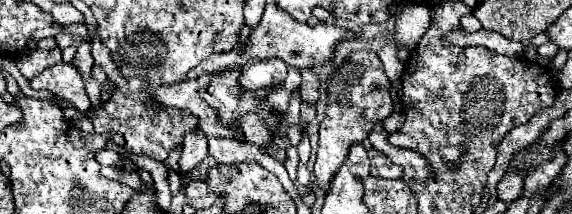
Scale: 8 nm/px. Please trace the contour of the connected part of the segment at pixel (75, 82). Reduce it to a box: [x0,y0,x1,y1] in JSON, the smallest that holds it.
[30,62,90,112]

